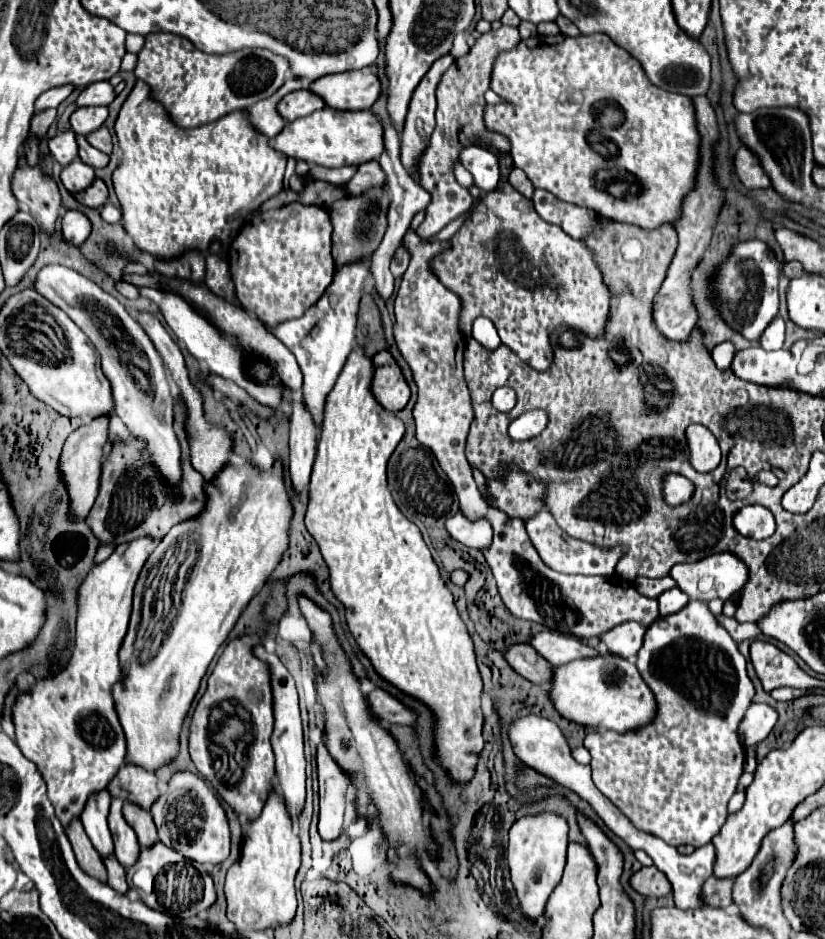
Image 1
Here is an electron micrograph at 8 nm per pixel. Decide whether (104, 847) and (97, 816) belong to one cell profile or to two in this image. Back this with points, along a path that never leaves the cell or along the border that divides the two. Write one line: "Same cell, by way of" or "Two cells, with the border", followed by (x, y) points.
Same cell, by way of (105, 843)

